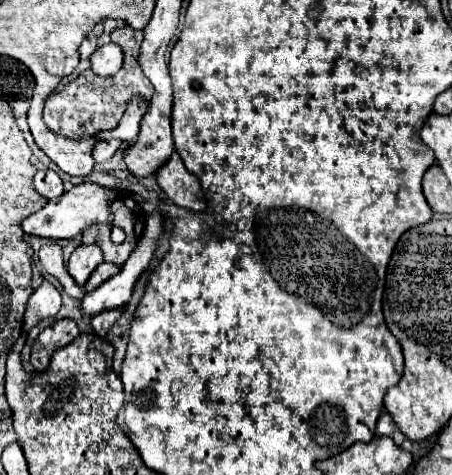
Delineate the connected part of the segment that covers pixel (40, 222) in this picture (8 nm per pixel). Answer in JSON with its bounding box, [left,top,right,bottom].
[23,182,126,244]

